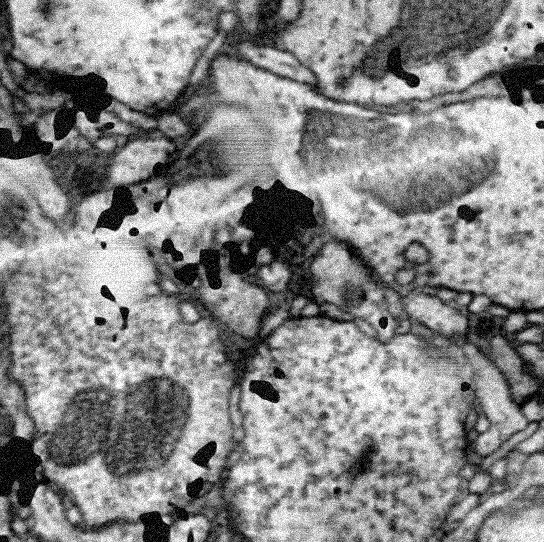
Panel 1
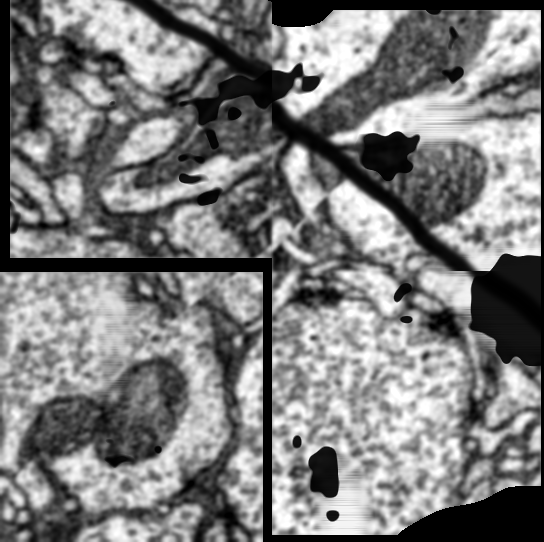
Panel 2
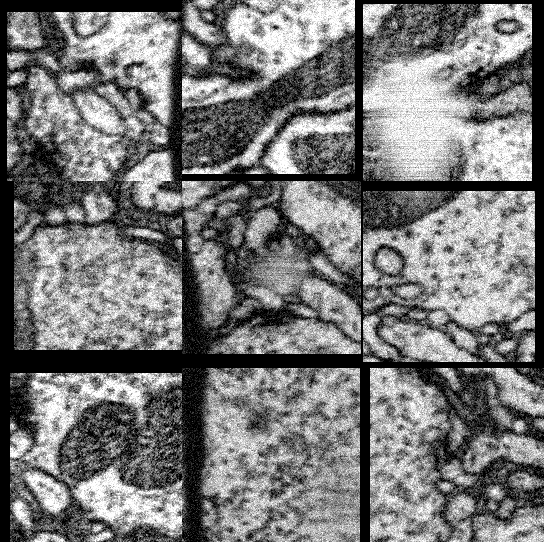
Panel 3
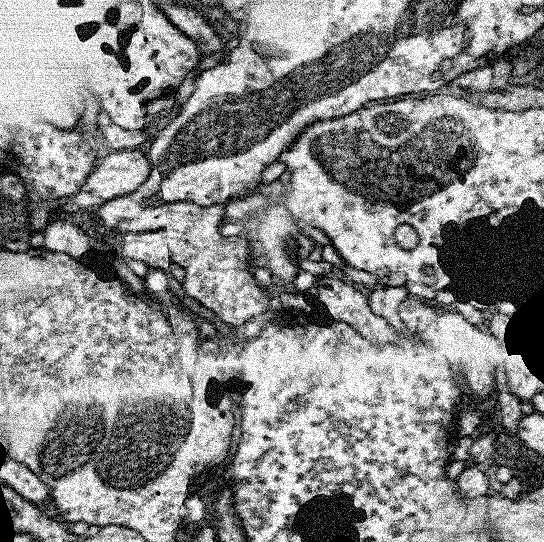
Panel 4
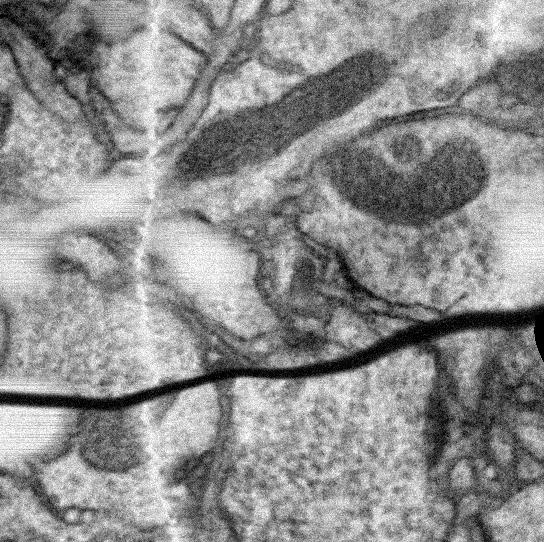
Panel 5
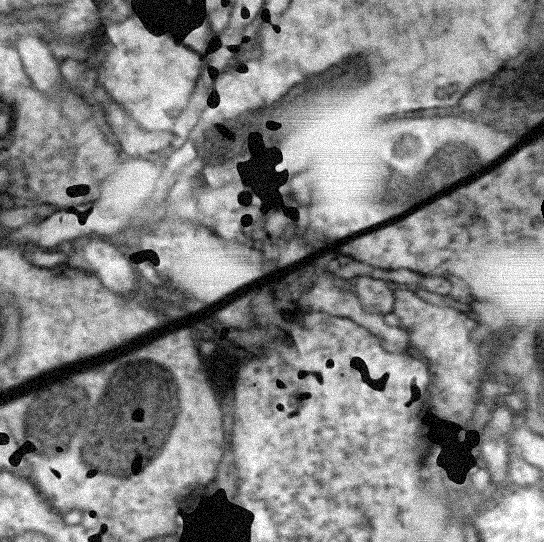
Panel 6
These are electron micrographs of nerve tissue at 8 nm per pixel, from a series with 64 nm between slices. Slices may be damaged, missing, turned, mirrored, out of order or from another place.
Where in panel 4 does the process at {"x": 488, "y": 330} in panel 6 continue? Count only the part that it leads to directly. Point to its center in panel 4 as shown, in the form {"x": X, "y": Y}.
{"x": 500, "y": 327}

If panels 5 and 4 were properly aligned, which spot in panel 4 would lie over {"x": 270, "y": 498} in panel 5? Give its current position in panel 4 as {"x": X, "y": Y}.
{"x": 280, "y": 504}

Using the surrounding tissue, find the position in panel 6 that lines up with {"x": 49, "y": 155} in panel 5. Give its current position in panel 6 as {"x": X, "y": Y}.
{"x": 57, "y": 157}

